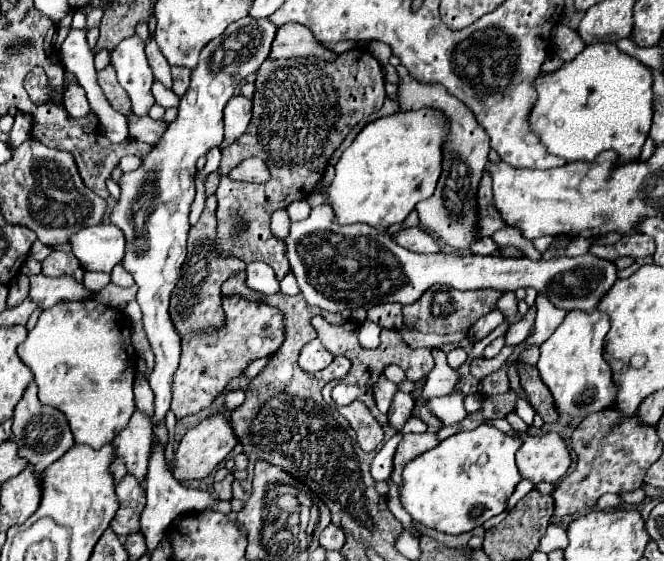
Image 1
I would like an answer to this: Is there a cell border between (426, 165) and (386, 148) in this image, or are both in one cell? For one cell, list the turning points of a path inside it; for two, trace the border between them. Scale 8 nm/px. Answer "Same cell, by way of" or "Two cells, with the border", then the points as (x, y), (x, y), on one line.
Same cell, by way of (407, 153)

